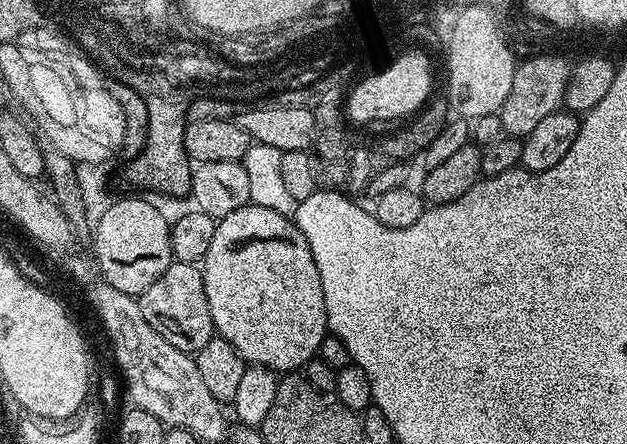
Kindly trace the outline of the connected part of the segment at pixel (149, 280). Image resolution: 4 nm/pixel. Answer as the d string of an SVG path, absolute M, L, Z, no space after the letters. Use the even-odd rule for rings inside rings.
M117 199L94 225L94 232L94 264L106 283L123 294L139 297L174 263L169 217L164 217L148 200Z

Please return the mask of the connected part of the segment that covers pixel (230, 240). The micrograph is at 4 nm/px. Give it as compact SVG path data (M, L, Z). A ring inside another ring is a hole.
M249 202L238 210L219 217L214 230L214 238L210 238L210 246L206 250L202 261L202 279L204 282L204 297L208 303L215 335L221 336L226 342L230 342L237 354L249 365L257 368L268 368L277 374L292 374L297 370L303 369L300 367L303 364L310 363L319 353L320 344L325 336L329 335L328 319L326 318L324 299L322 298L322 282L318 278L318 268L314 266L314 258L310 254L308 243L304 235L296 228L295 223L289 217L287 220L276 208L279 207L269 206L264 202Z

